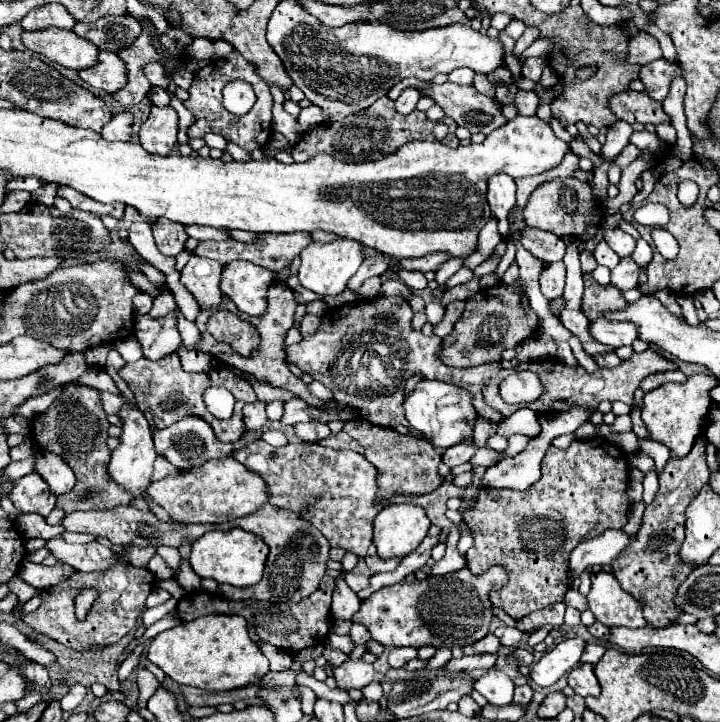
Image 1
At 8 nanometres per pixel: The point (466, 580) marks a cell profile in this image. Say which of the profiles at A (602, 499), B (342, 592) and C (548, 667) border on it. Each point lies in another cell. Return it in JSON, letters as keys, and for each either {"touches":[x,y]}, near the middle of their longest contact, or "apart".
{"A":{"touches":[493,587]},"B":{"touches":[357,611]},"C":"apart"}

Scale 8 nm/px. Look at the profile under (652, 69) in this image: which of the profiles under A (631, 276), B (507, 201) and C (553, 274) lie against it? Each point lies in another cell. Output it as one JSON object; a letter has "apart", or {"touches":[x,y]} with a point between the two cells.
{"A":"apart","B":"apart","C":"apart"}

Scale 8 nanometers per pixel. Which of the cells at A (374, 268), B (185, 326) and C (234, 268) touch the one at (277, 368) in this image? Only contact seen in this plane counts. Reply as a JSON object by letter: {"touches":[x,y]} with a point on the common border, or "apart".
{"A":"apart","B":{"touches":[198,334]},"C":{"touches":[266,301]}}

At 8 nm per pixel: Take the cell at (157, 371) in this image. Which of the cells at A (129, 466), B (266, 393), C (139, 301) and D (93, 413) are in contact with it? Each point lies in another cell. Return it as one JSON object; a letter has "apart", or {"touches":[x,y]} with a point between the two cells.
{"A":{"touches":[144,417]},"B":{"touches":[254,390]},"C":"apart","D":"apart"}

